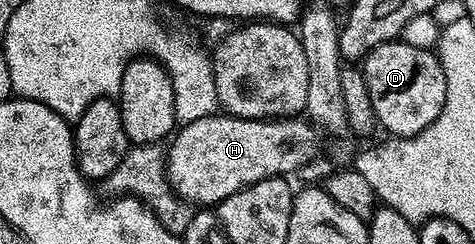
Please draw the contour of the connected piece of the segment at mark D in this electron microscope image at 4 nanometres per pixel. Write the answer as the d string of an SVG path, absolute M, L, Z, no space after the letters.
M400 39L388 41L372 49L359 68L365 74L367 95L371 95L378 126L385 128L386 134L414 137L423 127L439 119L439 111L443 111L447 99L447 79L433 49L411 47L411 43Z

